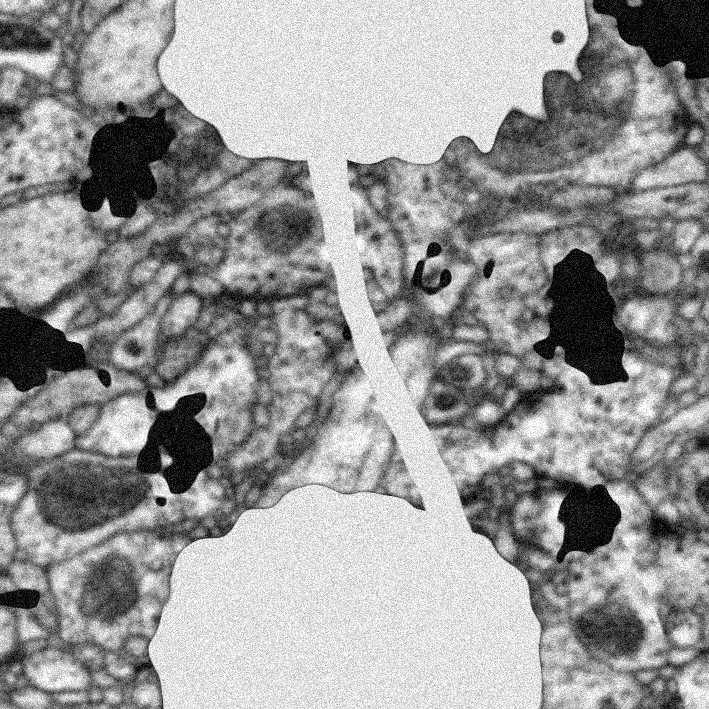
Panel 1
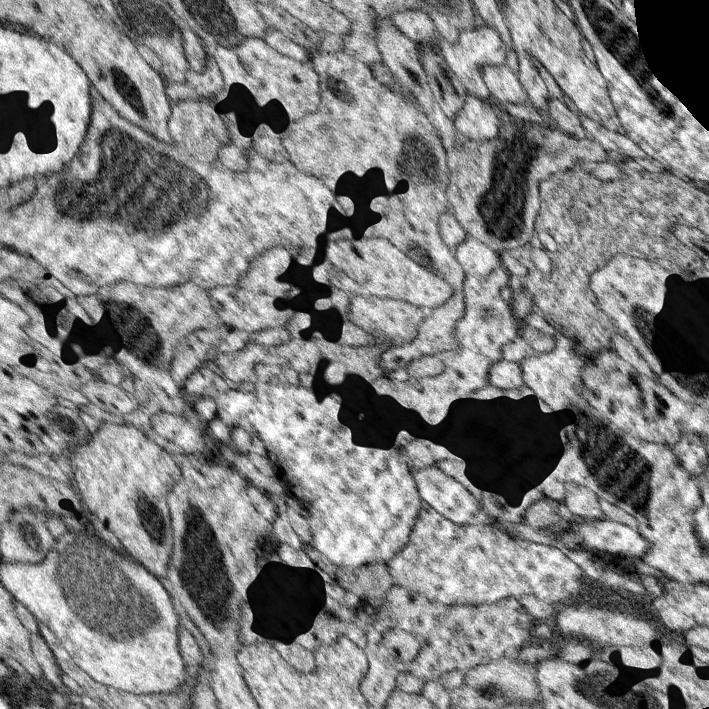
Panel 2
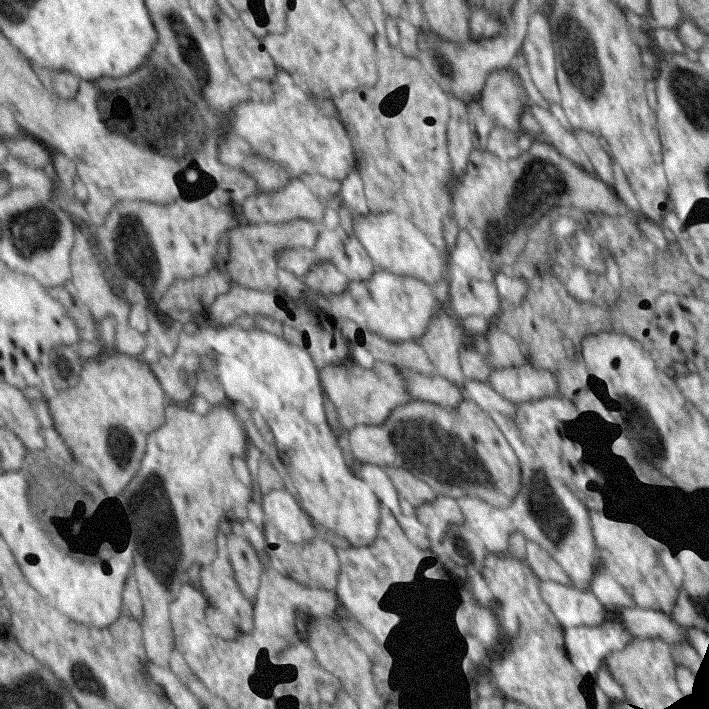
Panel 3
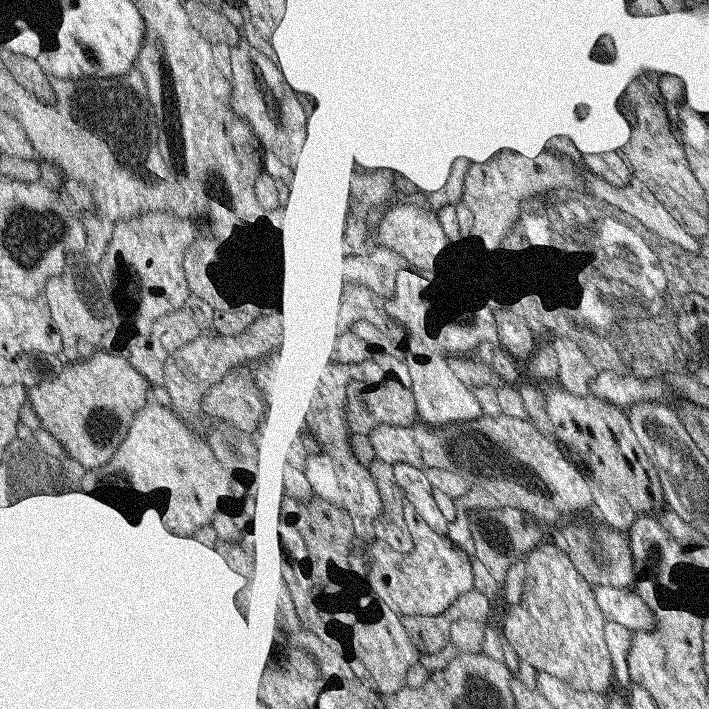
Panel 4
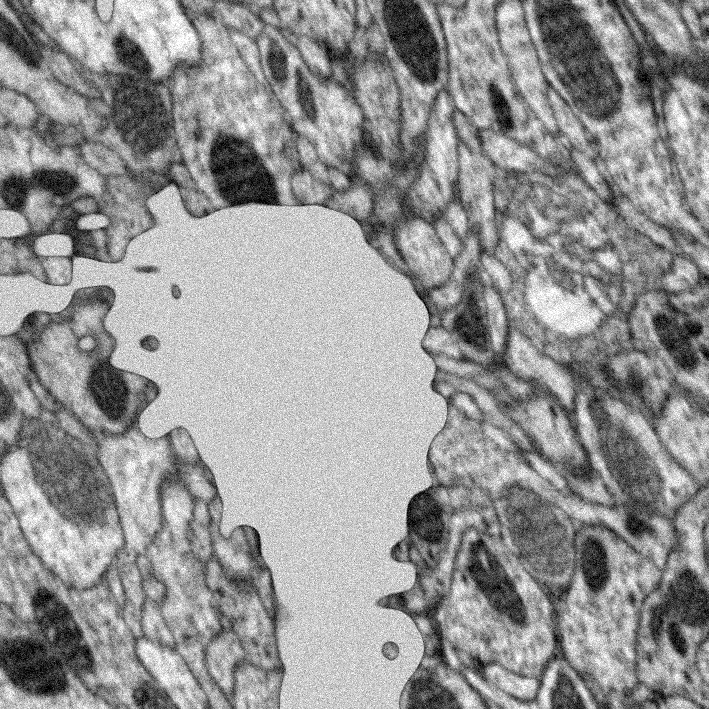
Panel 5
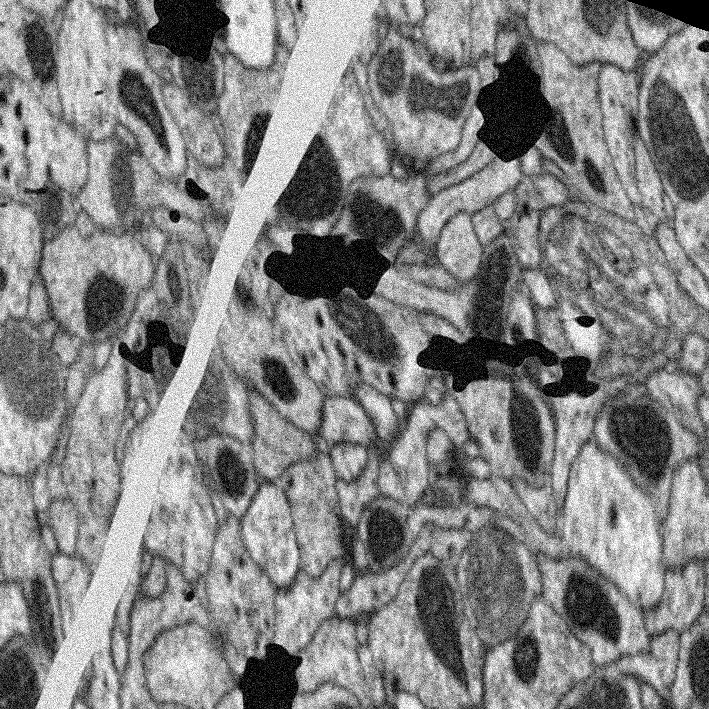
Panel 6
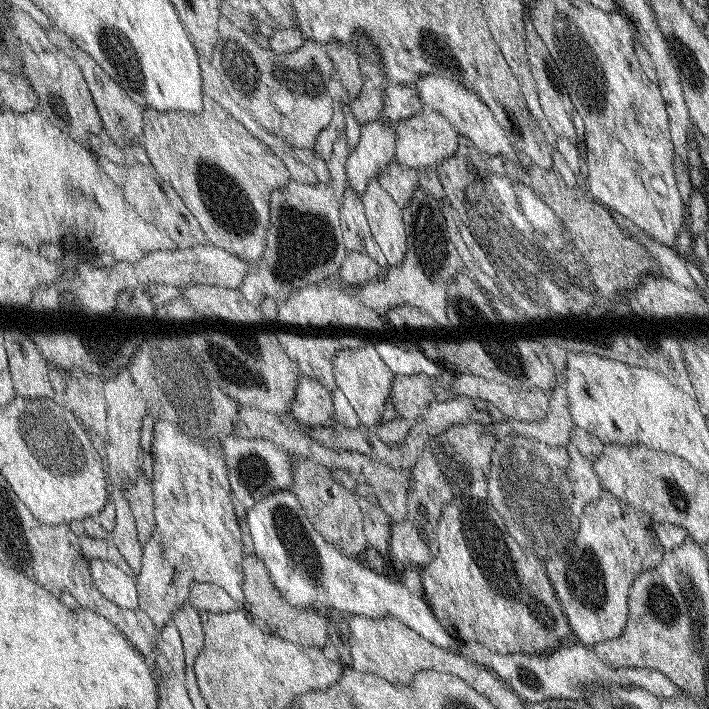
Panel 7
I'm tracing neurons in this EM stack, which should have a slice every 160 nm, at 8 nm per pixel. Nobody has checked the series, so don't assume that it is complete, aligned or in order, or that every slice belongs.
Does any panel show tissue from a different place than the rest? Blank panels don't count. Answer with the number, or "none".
1

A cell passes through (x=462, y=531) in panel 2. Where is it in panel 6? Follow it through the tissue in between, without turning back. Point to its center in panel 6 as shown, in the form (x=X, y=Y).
(x=301, y=611)

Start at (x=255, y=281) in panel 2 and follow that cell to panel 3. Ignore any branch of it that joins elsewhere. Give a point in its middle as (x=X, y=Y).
(x=297, y=203)

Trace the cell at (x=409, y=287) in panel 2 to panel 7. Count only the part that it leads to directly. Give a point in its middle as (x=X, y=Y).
(x=388, y=222)

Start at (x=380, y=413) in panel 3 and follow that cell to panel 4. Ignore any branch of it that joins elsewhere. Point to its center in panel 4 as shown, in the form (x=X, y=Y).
(x=369, y=404)

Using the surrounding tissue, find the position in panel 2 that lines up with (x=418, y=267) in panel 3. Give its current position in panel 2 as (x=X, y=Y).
(x=418, y=277)

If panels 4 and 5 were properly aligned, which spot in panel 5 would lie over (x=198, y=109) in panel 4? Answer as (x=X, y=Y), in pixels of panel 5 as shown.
(x=233, y=112)

